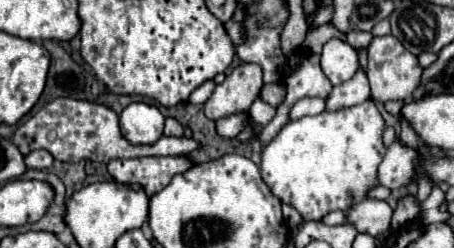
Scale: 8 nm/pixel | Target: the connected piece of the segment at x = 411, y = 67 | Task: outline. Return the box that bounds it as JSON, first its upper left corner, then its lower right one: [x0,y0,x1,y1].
[368,34,422,102]

